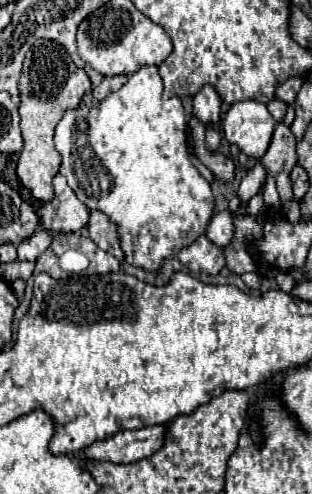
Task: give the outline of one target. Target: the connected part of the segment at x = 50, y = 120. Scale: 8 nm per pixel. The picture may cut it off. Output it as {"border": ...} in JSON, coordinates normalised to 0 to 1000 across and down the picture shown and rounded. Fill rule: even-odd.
{"border":[[[125,79],[80,115],[74,148],[61,160],[61,184],[67,184],[61,233],[67,233],[67,269],[80,294],[61,314],[54,358],[106,391],[112,403],[151,411],[170,403],[163,362],[183,354],[196,334],[196,314],[170,294],[170,265],[196,245],[202,229],[215,221],[247,221],[260,196],[272,188],[292,188],[292,164],[266,140],[240,136],[228,115],[189,87],[170,87],[157,79]]]}

